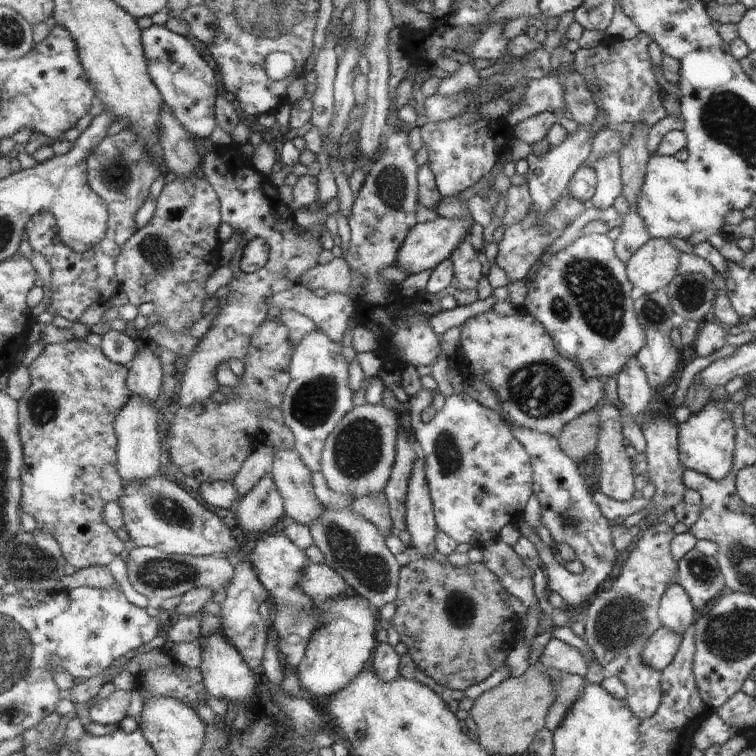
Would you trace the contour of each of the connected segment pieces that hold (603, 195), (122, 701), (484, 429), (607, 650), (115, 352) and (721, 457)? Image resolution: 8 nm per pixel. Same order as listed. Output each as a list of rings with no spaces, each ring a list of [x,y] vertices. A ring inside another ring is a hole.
[[[609,152],[607,156],[593,161],[593,168],[596,170],[598,187],[592,203],[597,209],[609,208],[621,194],[618,154]]]
[[[117,689],[107,698],[97,700],[89,708],[90,720],[95,724],[115,724],[126,718],[127,710],[131,704],[129,691]]]
[[[423,388],[409,400],[411,426],[426,459],[427,484],[430,484],[434,499],[434,514],[439,531],[449,534],[459,544],[467,542],[482,550],[485,542],[499,537],[503,526],[516,526],[523,519],[527,500],[534,494],[534,468],[530,452],[515,438],[509,424],[499,416],[499,412],[479,404],[467,392],[446,398],[442,409],[437,411],[435,420],[429,424],[423,422],[422,414],[431,406],[433,392]]]
[[[665,521],[647,527],[635,544],[635,548],[629,553],[624,553],[621,570],[609,590],[601,590],[585,607],[585,619],[583,621],[585,633],[583,637],[599,664],[610,676],[619,678],[619,682],[625,686],[626,695],[624,700],[634,716],[641,720],[653,716],[661,702],[661,672],[651,668],[649,664],[643,661],[642,652],[646,650],[649,637],[661,627],[658,618],[660,596],[669,584],[669,578],[677,570],[677,563],[673,561],[669,552],[669,542],[671,542],[673,536],[673,529]]]
[[[130,330],[126,332],[111,331],[104,334],[100,344],[102,351],[109,360],[120,365],[129,366],[138,355],[140,344],[135,338],[135,333]]]
[[[728,397],[709,400],[703,408],[677,423],[677,458],[684,469],[704,474],[711,480],[723,480],[733,464],[734,428],[731,416],[723,406]]]

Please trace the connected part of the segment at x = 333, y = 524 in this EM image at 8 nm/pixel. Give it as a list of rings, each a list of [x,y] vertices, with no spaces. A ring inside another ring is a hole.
[[[351,505],[339,510],[326,508],[319,520],[311,524],[311,534],[327,558],[327,566],[335,569],[361,596],[367,598],[377,609],[398,599],[402,564],[391,552],[386,536],[366,516],[355,512]]]

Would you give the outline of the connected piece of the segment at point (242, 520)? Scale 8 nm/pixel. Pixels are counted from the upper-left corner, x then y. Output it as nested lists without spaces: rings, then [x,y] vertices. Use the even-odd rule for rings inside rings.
[[[271,475],[265,476],[235,507],[239,528],[247,535],[269,533],[285,515],[283,497]]]

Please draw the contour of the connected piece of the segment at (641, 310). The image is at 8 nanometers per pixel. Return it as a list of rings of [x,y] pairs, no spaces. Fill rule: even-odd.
[[[664,289],[651,292],[651,294],[641,294],[639,298],[632,301],[632,309],[637,324],[639,324],[639,328],[643,330],[643,336],[645,336],[645,344],[643,344],[641,350],[637,351],[634,359],[637,360],[637,364],[639,364],[641,370],[644,372],[649,386],[655,390],[655,388],[663,384],[663,382],[675,372],[675,368],[677,368],[679,348],[669,339],[669,332],[671,332],[671,328],[676,325],[676,320],[669,304],[669,298],[667,298]]]

